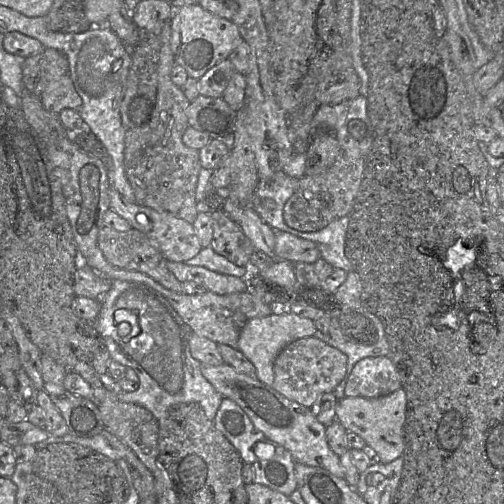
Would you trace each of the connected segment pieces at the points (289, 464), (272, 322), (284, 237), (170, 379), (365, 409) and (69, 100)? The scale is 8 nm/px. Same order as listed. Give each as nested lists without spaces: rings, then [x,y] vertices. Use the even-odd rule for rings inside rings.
[[[265,442],[272,447],[272,456],[258,459],[252,464],[254,469],[254,482],[267,486],[290,496],[297,489],[295,463],[292,455],[284,447],[272,442]]]
[[[279,309],[269,316],[250,319],[240,333],[238,349],[253,363],[257,378],[271,386],[274,381],[274,361],[279,352],[295,340],[314,336],[316,330],[312,320]]]
[[[275,231],[275,254],[276,260],[286,260],[292,263],[313,264],[321,258],[317,245],[309,240],[295,235]]]
[[[114,280],[100,303],[95,328],[110,358],[134,369],[139,378],[136,390],[115,392],[118,399],[143,406],[158,421],[172,406],[195,402],[213,421],[224,397],[203,376],[201,363],[191,355],[189,348],[189,337],[193,332],[168,301],[144,284]]]
[[[402,388],[382,397],[345,396],[337,401],[335,413],[336,420],[347,432],[359,435],[366,445],[376,451],[381,463],[390,463],[402,457],[403,426],[406,415],[406,394]]]
[[[69,75],[52,82],[40,97],[43,107],[57,114],[66,108],[79,111],[82,106],[82,98],[77,93]]]

